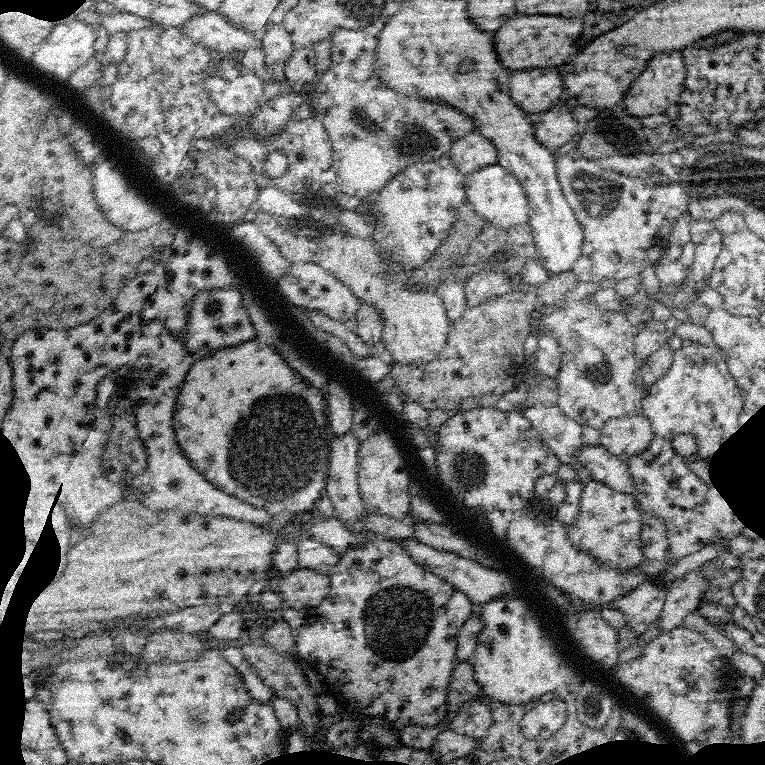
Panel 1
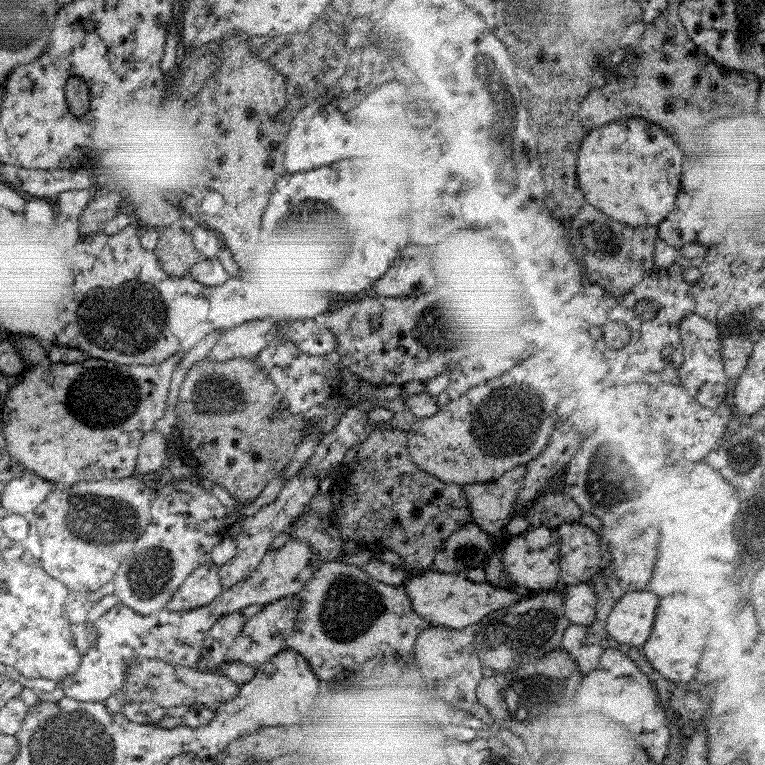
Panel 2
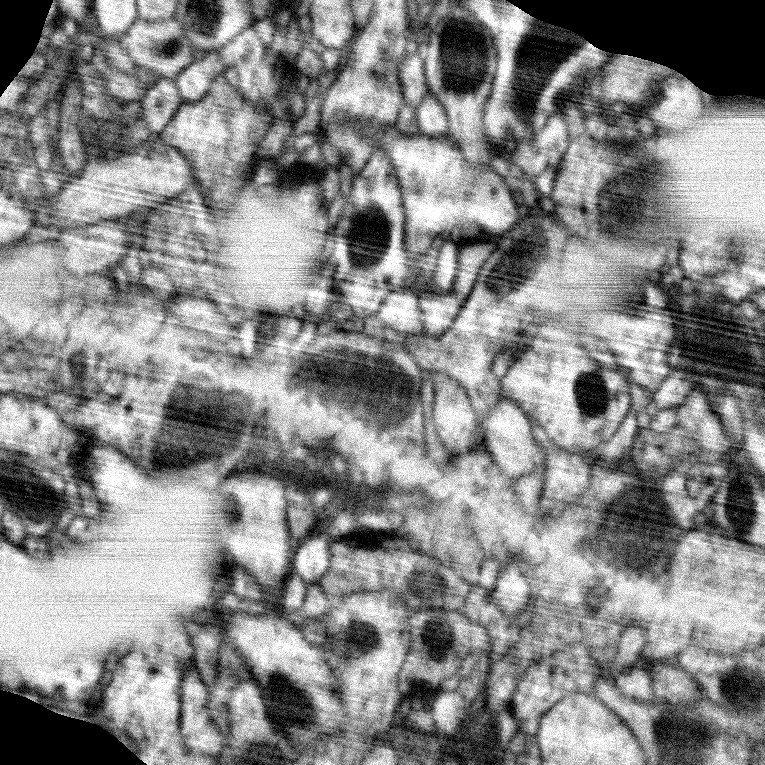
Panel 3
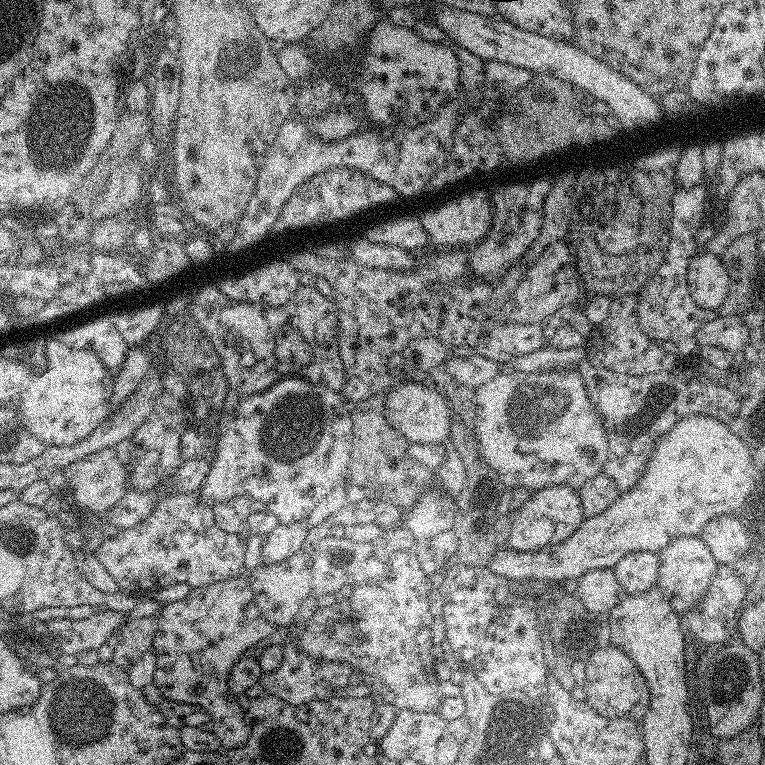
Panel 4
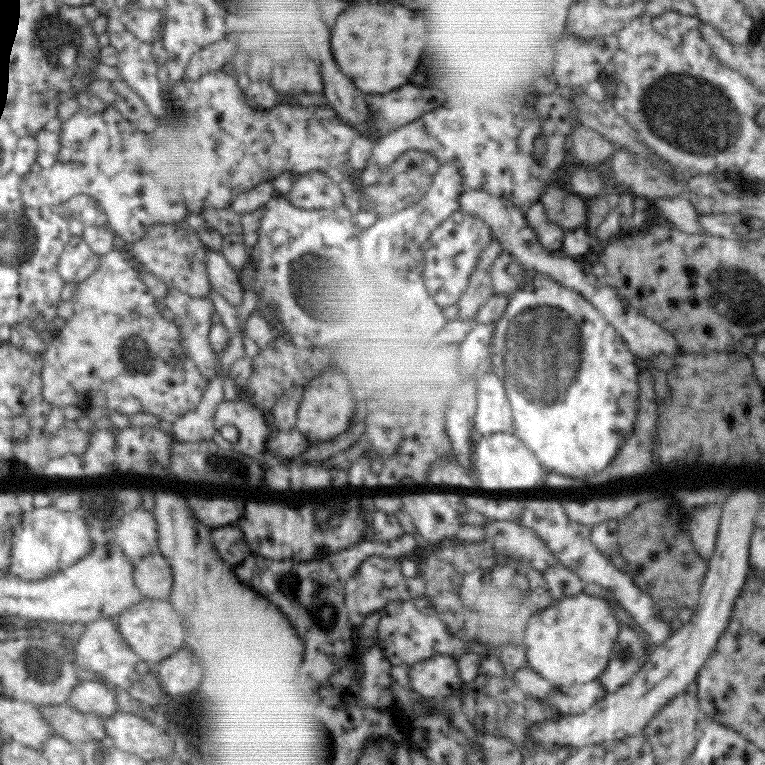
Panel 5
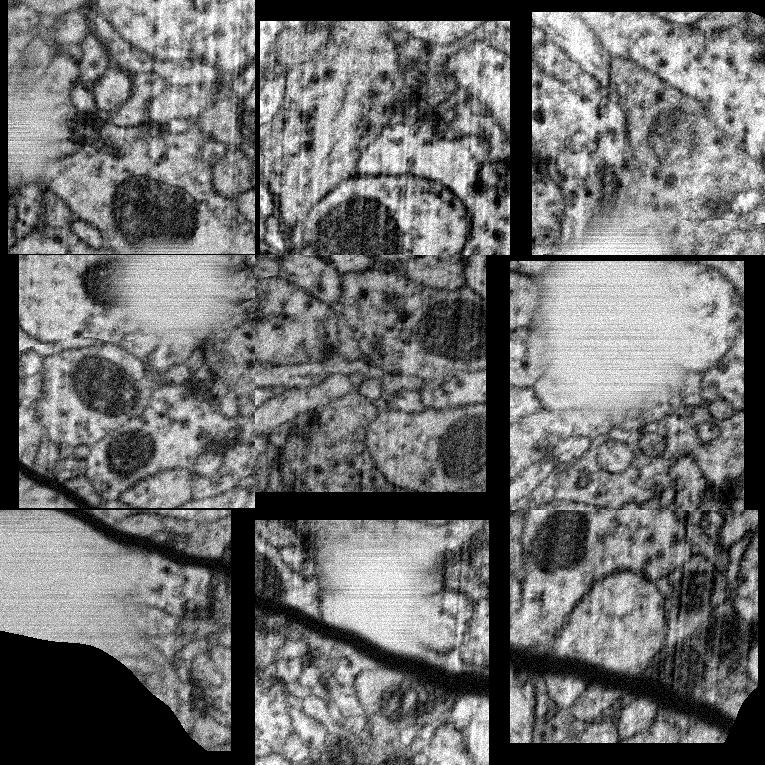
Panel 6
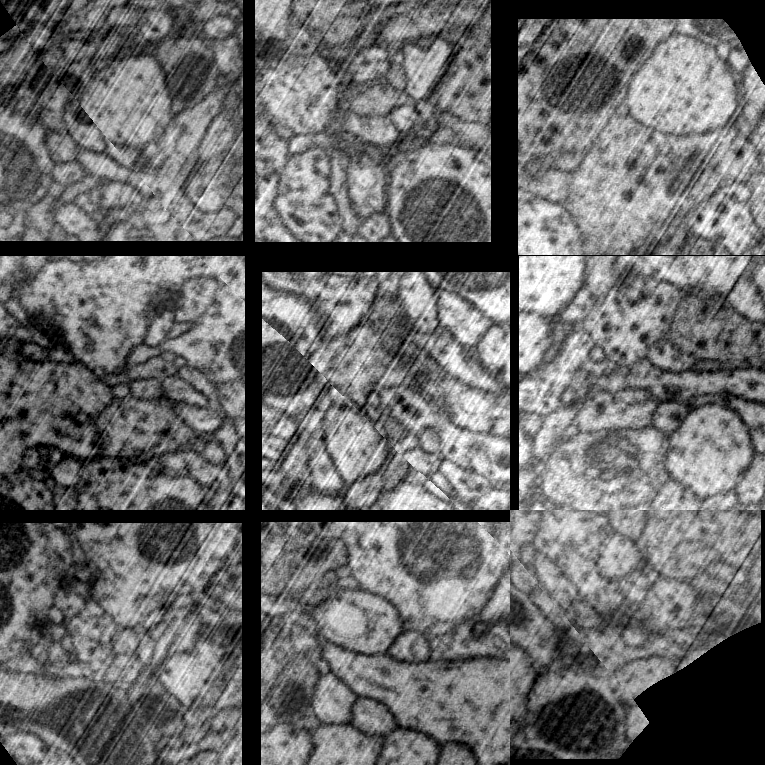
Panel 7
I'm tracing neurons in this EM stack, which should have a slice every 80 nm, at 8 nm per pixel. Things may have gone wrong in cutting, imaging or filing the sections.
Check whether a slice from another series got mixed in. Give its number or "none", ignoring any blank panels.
3

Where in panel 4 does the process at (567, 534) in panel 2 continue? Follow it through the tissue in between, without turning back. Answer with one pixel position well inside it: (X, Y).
(598, 494)

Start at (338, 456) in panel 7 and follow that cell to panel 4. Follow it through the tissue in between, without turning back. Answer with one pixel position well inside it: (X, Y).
(423, 415)

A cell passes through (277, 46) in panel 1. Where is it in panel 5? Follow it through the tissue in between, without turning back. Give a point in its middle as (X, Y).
(376, 692)

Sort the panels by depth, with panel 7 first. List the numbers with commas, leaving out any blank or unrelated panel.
7, 5, 4, 1, 6, 2

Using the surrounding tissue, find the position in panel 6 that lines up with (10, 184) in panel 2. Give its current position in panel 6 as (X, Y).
(106, 43)

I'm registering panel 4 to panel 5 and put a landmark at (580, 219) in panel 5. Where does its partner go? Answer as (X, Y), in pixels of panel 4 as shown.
(180, 244)

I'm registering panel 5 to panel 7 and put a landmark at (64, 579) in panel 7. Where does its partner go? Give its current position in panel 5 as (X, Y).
(32, 314)

